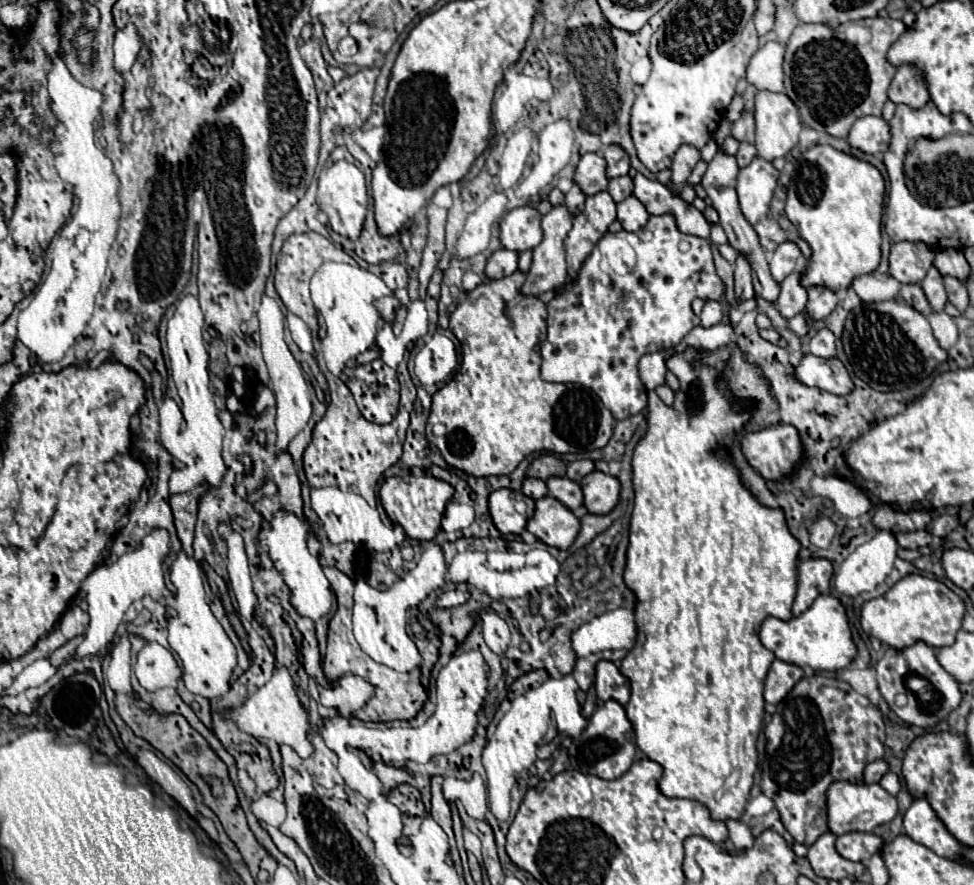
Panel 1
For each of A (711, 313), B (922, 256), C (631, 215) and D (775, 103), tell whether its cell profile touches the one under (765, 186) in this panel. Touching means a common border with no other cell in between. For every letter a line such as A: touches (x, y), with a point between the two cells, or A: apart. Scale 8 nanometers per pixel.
A: apart
B: apart
C: apart
D: touches (764, 158)

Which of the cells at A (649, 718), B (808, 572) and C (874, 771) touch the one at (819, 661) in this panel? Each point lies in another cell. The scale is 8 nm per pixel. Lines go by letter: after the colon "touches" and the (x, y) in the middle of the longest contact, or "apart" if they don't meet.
A: touches (761, 625)
B: touches (807, 607)
C: apart

